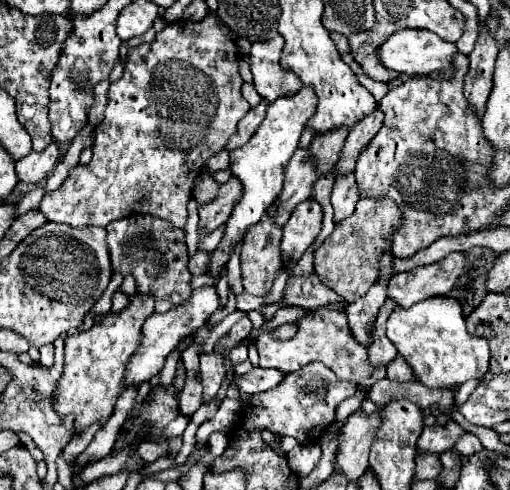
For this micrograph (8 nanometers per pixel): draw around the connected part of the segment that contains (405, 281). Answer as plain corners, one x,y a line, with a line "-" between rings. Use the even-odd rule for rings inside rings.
439,264
421,266
393,276
389,282
389,298
393,298
397,306
407,308
425,298
449,294
455,280
457,272
445,272

